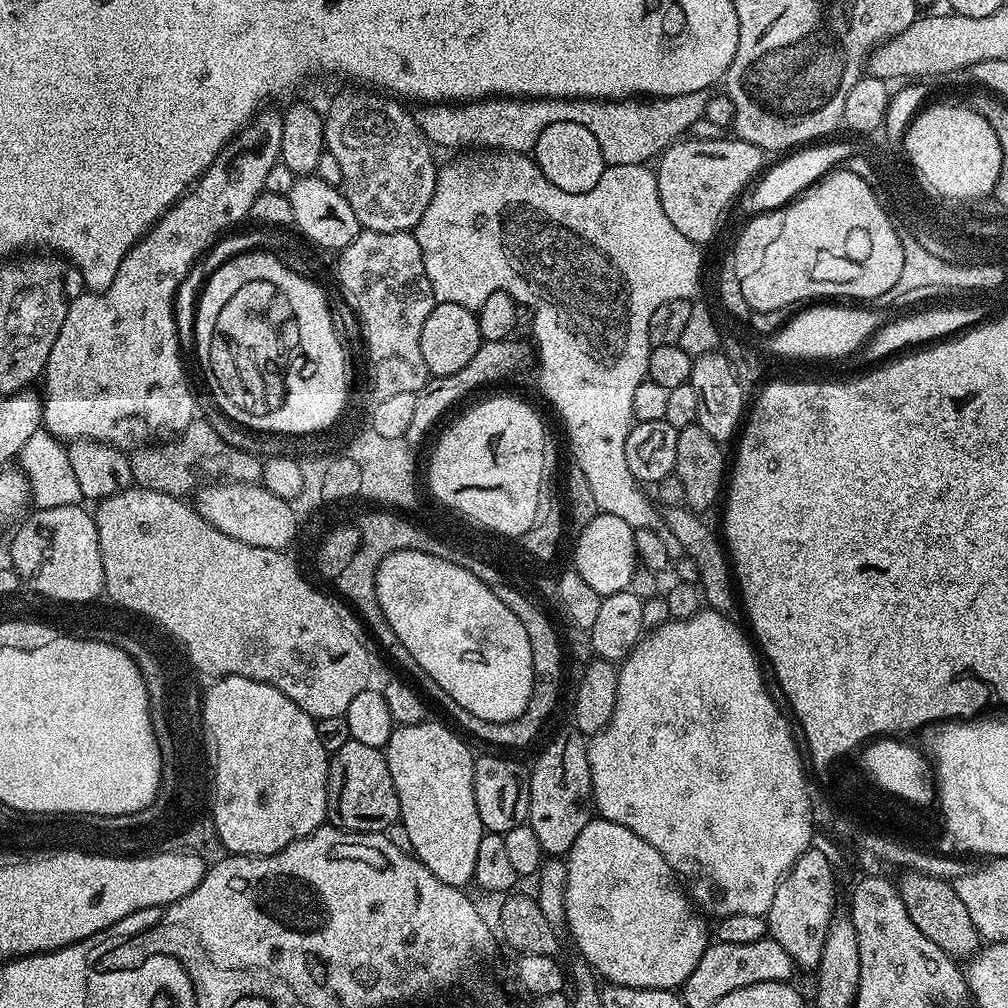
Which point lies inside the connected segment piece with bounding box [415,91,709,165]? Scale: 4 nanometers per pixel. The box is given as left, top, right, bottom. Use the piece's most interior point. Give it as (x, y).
(634, 131)

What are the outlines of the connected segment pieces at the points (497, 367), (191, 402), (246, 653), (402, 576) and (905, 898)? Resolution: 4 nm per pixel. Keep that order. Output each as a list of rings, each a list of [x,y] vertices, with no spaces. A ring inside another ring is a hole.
[[[509,338],[507,340],[499,340],[498,342],[483,341],[478,354],[474,354],[474,358],[470,358],[470,362],[466,362],[466,366],[462,366],[462,370],[457,370],[454,374],[431,377],[428,385],[422,391],[416,393],[414,419],[410,422],[408,434],[409,445],[416,446],[416,438],[418,436],[427,437],[430,432],[429,429],[432,427],[435,429],[445,419],[443,416],[459,400],[466,399],[471,392],[478,391],[483,384],[492,384],[495,380],[504,380],[507,376],[512,376],[515,372],[522,371],[527,366],[528,359],[530,361],[533,359],[534,352],[529,345],[527,348],[522,341],[516,339]]]
[[[270,110],[270,118],[261,118],[260,124],[248,128],[248,136],[240,136],[224,156],[220,164],[208,172],[208,180],[199,187],[192,185],[158,223],[153,224],[145,236],[122,258],[114,282],[105,292],[85,290],[66,310],[66,322],[50,346],[50,358],[42,377],[44,401],[43,430],[61,442],[73,440],[97,440],[121,450],[135,450],[153,442],[164,442],[185,432],[197,415],[194,389],[188,385],[184,373],[185,357],[179,348],[179,336],[175,320],[176,291],[204,253],[235,224],[248,220],[254,198],[263,194],[266,174],[270,166],[280,159],[282,146],[283,115]]]
[[[133,486],[125,492],[119,492],[110,498],[99,501],[95,505],[94,515],[98,526],[98,546],[102,550],[104,592],[111,590],[118,600],[124,601],[124,604],[140,609],[141,612],[151,613],[151,616],[159,617],[163,624],[180,635],[181,640],[188,644],[188,651],[192,652],[193,657],[188,664],[196,672],[200,671],[204,676],[212,676],[208,678],[241,676],[242,678],[250,678],[254,682],[266,682],[282,694],[286,694],[286,698],[290,698],[307,716],[316,720],[344,715],[350,702],[354,702],[356,695],[362,694],[362,690],[373,687],[372,675],[376,672],[377,649],[374,647],[374,640],[369,629],[365,627],[360,617],[347,603],[341,602],[335,595],[332,597],[327,596],[324,592],[319,592],[300,573],[299,566],[287,556],[289,554],[287,551],[279,548],[246,546],[246,542],[238,542],[238,538],[230,538],[230,534],[222,534],[222,530],[210,526],[210,522],[203,520],[191,503],[184,503],[188,502],[179,496]]]
[[[411,548],[382,558],[376,571],[376,593],[382,614],[386,622],[390,622],[390,630],[398,634],[398,642],[410,650],[410,658],[414,658],[414,662],[418,662],[458,706],[470,710],[474,718],[486,718],[486,722],[499,724],[523,714],[536,681],[534,654],[530,654],[526,626],[522,626],[518,614],[498,598],[493,585],[451,560]]]
[[[908,870],[903,875],[904,877],[898,880],[898,887],[902,902],[906,902],[906,914],[910,914],[910,922],[914,922],[914,926],[918,926],[918,930],[922,930],[922,934],[926,934],[926,938],[930,938],[930,942],[937,944],[947,956],[953,958],[961,958],[960,956],[971,958],[975,956],[982,947],[982,937],[980,931],[974,926],[974,921],[971,920],[966,905],[962,903],[962,898],[958,898],[955,887],[949,881],[939,880],[921,872]]]

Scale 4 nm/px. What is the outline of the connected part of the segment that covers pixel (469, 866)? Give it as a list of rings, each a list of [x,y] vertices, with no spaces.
[[[435,718],[423,720],[420,724],[406,726],[405,724],[393,727],[390,734],[390,742],[386,749],[388,765],[390,766],[390,778],[394,778],[394,790],[398,794],[400,803],[399,823],[404,824],[407,833],[410,834],[410,843],[413,847],[413,853],[416,859],[423,862],[442,882],[446,882],[455,888],[464,888],[473,883],[472,875],[474,874],[474,862],[478,859],[478,842],[482,842],[486,829],[482,826],[482,818],[478,818],[478,806],[474,802],[474,752],[471,752],[450,729],[444,724],[439,724]]]

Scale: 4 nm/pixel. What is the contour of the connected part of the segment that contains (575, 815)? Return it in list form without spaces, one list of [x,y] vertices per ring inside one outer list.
[[[568,726],[530,764],[530,806],[526,823],[532,827],[538,842],[542,842],[542,850],[549,857],[567,857],[578,834],[582,834],[584,827],[594,818],[588,745],[589,741],[584,733],[574,726]]]

